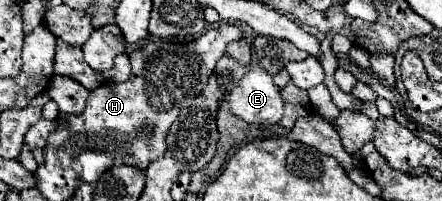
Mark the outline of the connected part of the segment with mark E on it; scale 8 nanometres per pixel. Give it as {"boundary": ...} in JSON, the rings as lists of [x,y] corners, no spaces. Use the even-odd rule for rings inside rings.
{"boundary":[[[251,68],[229,96],[233,114],[255,124],[277,124],[283,116],[283,100],[273,78],[263,68]]]}

